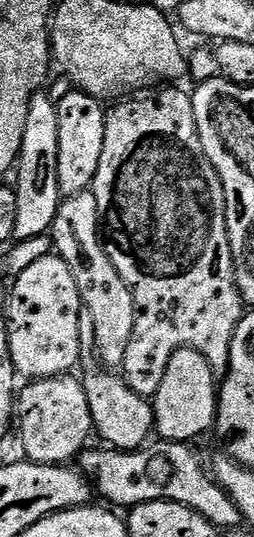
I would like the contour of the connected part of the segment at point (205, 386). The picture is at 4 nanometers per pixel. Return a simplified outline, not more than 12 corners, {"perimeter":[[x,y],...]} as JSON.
{"perimeter":[[178,349],[154,396],[154,431],[191,444],[216,425],[218,375]]}

